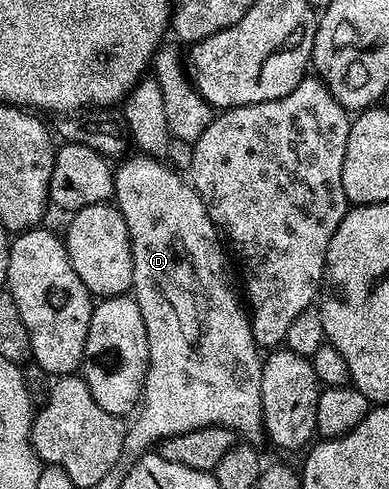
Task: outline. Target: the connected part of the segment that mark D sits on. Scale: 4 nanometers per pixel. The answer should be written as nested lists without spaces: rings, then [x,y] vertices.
[[[141,153],[129,154],[121,167],[115,168],[112,177],[112,189],[114,192],[114,205],[122,213],[126,221],[128,236],[132,242],[132,286],[130,288],[133,299],[142,313],[143,324],[146,325],[147,345],[148,345],[148,373],[145,379],[145,385],[142,392],[142,408],[136,421],[129,424],[124,435],[124,450],[133,455],[141,454],[149,450],[150,445],[155,446],[160,440],[171,438],[176,435],[189,433],[196,429],[206,426],[227,427],[241,436],[243,440],[256,445],[259,440],[263,440],[263,421],[264,414],[261,409],[261,377],[263,364],[263,354],[261,353],[259,343],[253,336],[251,320],[243,309],[241,300],[232,289],[228,277],[228,257],[224,253],[223,247],[218,241],[220,233],[213,224],[212,218],[206,213],[205,206],[202,205],[201,197],[187,180],[183,179],[167,167],[168,163],[152,159],[148,155]]]

